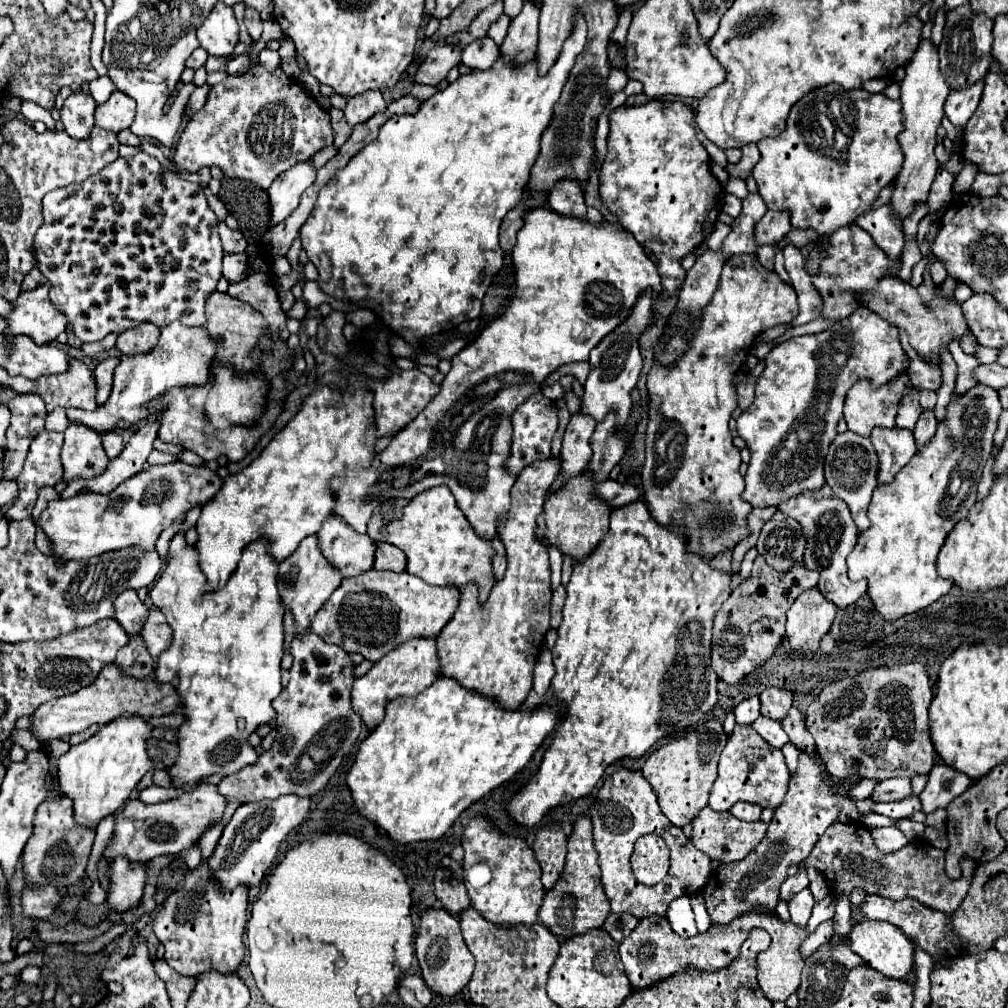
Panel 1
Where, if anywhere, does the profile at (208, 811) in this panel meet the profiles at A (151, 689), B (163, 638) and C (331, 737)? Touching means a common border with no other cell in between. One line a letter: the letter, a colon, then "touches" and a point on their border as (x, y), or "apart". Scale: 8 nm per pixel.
A: apart
B: apart
C: touches (221, 793)

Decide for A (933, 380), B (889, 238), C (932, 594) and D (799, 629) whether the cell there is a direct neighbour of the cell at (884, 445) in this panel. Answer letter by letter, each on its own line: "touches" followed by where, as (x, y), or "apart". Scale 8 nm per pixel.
A: apart
B: apart
C: touches (899, 471)
D: apart

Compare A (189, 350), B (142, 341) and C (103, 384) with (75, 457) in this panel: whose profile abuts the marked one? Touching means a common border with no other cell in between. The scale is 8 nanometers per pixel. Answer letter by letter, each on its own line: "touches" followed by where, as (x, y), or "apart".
A: touches (87, 427)
B: apart
C: apart

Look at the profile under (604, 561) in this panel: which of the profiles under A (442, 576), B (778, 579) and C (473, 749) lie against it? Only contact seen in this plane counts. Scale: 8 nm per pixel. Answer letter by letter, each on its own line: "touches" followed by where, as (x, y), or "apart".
A: apart
B: touches (711, 637)
C: touches (557, 723)

